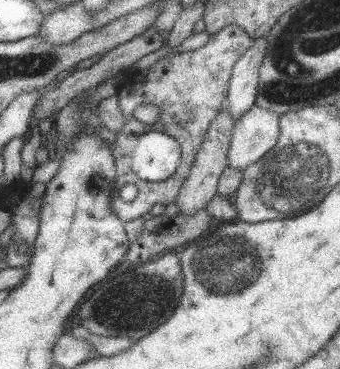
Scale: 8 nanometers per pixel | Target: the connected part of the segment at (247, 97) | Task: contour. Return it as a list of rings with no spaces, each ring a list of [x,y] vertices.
[[[267,36],[254,39],[253,46],[241,55],[233,67],[231,83],[223,107],[235,121],[256,105],[259,67],[261,61],[265,59],[265,49],[267,49]]]

